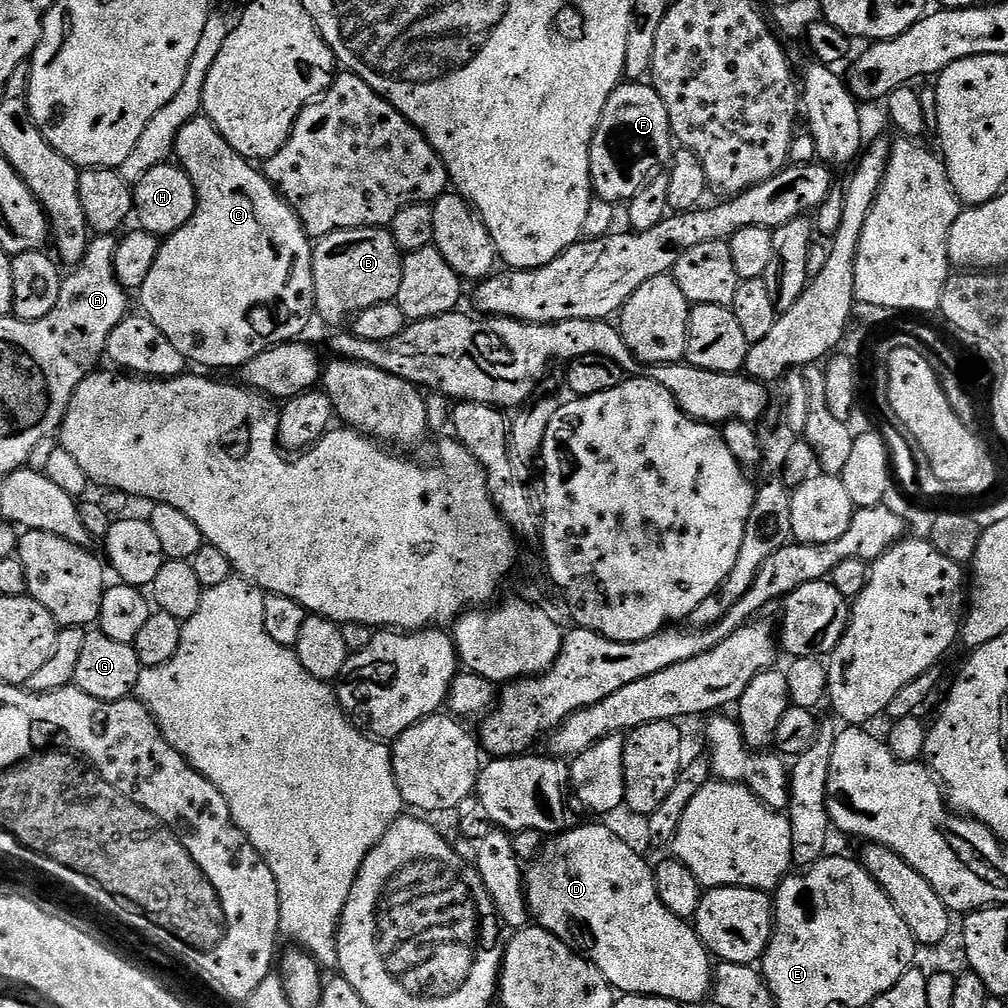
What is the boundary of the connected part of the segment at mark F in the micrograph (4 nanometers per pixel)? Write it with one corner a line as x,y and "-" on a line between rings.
622,82
610,94
590,146
590,178
593,193
599,199
615,206
632,200
634,194
638,194
638,190
642,190
642,186
647,184
653,175
652,167
659,160
667,161
673,148
674,137
670,118
666,114
666,102
662,102
659,94
652,89
651,83

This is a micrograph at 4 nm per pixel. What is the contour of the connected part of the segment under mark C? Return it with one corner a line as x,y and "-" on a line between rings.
201,114
195,116
190,122
186,122
186,126
182,128
176,139
174,156
184,173
194,182
196,209
190,222
186,222
186,226
179,228
173,236
167,237
161,243
158,258
154,258
154,266
150,266
150,274
146,274
146,282
142,282
142,286
138,290
140,304
144,307
141,309
143,315
148,316
150,322
154,322
154,326
158,326
158,330
162,330
162,334
166,334
166,338
170,338
170,342
183,354
185,361
192,363
193,360
194,363
201,364
204,367
201,369
204,370
212,370
208,368
238,370
246,362
250,362
250,358
262,354
268,348
299,339
301,337
299,335
307,328
311,318
313,320
315,315
312,260
314,244
301,224
299,216
284,200
279,190
264,177
263,171
253,161
236,153
234,146
230,146
230,142
226,142
226,138
222,138
222,134
216,129
214,122
207,116

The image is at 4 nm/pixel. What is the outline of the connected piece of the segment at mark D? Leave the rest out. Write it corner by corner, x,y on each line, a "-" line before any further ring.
603,822
584,824
581,828
572,826
553,835
526,868
526,897
531,919
595,964
617,993
670,998
681,1006
707,1001
714,975
710,953
689,921
678,919
662,906
654,886
653,865
646,861
643,855
630,850
617,835
610,833

